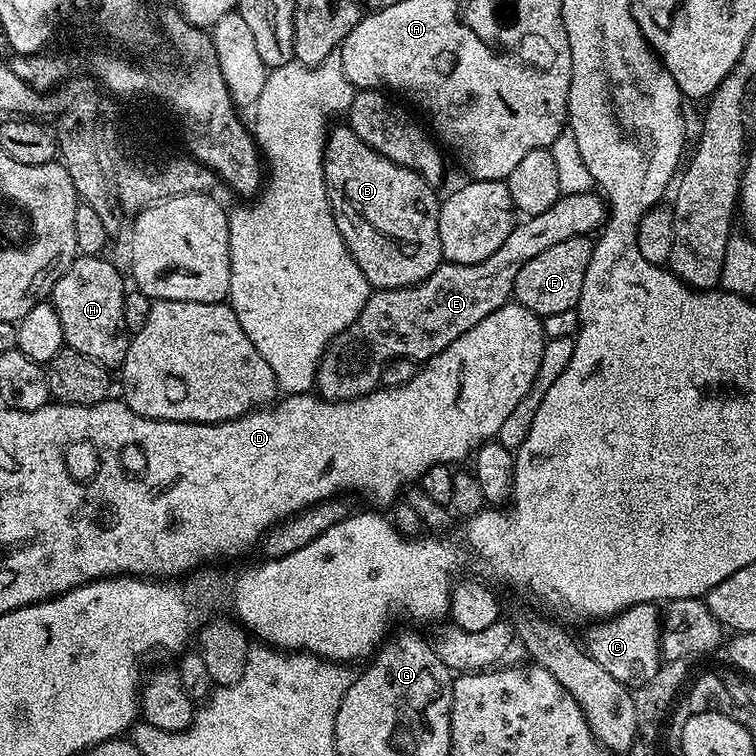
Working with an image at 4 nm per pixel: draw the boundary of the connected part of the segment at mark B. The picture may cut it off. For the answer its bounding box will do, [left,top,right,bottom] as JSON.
[324,126,444,290]

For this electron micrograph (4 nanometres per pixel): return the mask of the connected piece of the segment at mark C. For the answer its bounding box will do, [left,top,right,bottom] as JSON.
[582,604,662,686]

